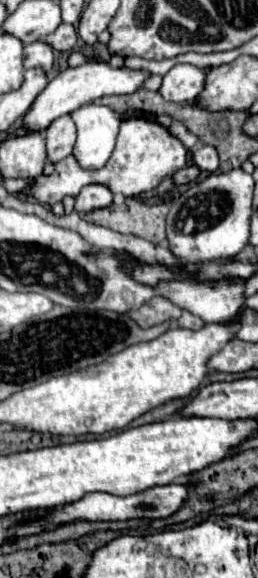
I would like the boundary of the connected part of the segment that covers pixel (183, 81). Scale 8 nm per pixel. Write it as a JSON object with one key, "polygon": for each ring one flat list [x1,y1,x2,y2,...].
{"polygon":[[176,64,162,82,160,94,164,100,186,104,194,102,198,94,204,90,206,70,192,64]]}

